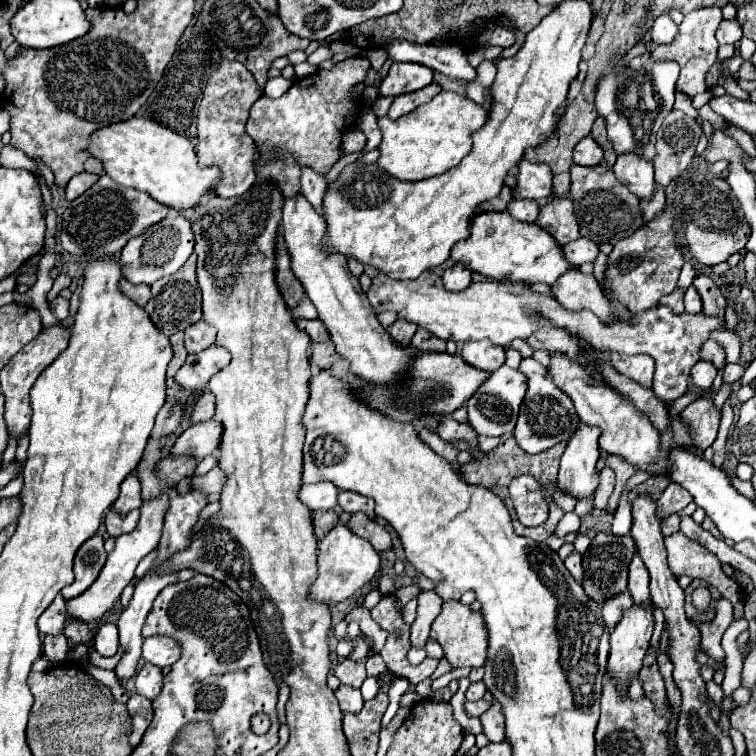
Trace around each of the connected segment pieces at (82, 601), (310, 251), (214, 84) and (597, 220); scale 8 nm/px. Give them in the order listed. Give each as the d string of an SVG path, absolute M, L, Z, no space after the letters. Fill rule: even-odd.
M144 501L140 511L142 511L142 517L138 521L138 527L128 535L116 537L114 551L108 555L106 565L100 571L100 577L92 583L92 589L86 589L80 597L66 601L66 621L76 619L76 621L92 623L92 621L102 619L104 613L114 609L114 605L120 599L124 587L134 579L134 569L140 563L140 559L156 549L156 545L160 541L160 533L162 533L160 525L164 525L164 521L162 521L164 519L164 501Z
M298 193L294 199L286 199L284 207L282 207L282 229L284 229L284 239L286 239L286 247L292 259L292 271L296 275L296 279L300 279L300 283L304 285L306 295L310 297L310 301L316 305L318 309L318 319L326 325L330 339L336 345L336 351L340 357L350 361L350 371L364 377L366 381L372 383L384 383L384 385L392 385L396 383L402 373L406 373L408 365L412 363L414 355L418 353L416 349L408 347L408 349L400 349L386 333L386 329L378 323L376 313L372 309L372 305L368 303L366 293L360 289L358 279L350 273L348 269L348 259L340 257L340 255L326 255L324 247L320 247L320 239L324 237L324 217L304 199L302 193Z
M222 59L220 67L210 75L206 83L200 109L198 109L198 163L200 167L216 165L222 177L212 187L218 197L230 199L240 197L256 183L256 173L252 173L252 157L256 157L256 143L246 133L248 111L262 97L262 89L252 81L252 73L244 69L238 61Z
M572 165L570 169L572 185L570 185L570 199L574 201L574 213L580 225L580 235L602 243L616 243L624 237L630 237L634 231L638 231L644 225L642 211L640 211L640 199L628 191L626 185L622 185L612 169L598 165L596 169L584 169L580 165Z

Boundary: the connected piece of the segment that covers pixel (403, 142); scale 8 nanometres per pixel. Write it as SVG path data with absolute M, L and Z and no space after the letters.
M440 91L430 103L396 121L390 121L388 117L378 119L378 127L384 135L380 143L378 165L402 181L418 181L442 175L456 167L472 151L472 133L478 131L486 119L486 105L478 105L454 91Z

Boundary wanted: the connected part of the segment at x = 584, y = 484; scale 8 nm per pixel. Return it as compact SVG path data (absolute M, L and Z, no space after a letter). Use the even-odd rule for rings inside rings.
M580 423L562 455L558 487L568 491L576 499L590 497L596 491L598 485L596 461L600 457L598 437L600 437L598 427Z

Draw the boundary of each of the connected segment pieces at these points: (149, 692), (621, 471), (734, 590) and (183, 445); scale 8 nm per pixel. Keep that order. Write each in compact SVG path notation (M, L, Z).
M146 663L136 675L136 691L148 699L154 699L162 691L162 669Z
M608 455L606 457L606 467L610 467L616 473L616 489L614 489L612 501L610 501L610 511L614 511L616 505L618 505L618 501L620 501L620 495L626 489L628 479L636 473L636 469L632 465L628 465L622 457L616 457L616 455Z
M678 531L670 537L664 537L664 543L668 549L668 565L676 577L688 575L688 577L702 579L704 583L716 587L726 599L730 599L734 603L736 619L740 619L744 615L742 589L734 579L724 575L716 555L712 555L700 543L684 537L682 531Z
M204 421L190 425L176 441L172 453L188 453L196 459L204 459L218 451L222 441L222 423L220 421Z

